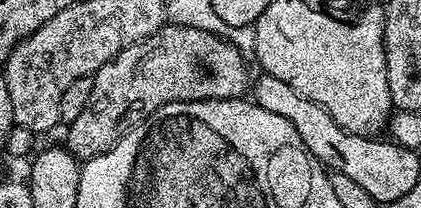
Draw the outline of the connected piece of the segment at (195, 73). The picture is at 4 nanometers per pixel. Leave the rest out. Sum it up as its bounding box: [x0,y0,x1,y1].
[64,25,252,162]

